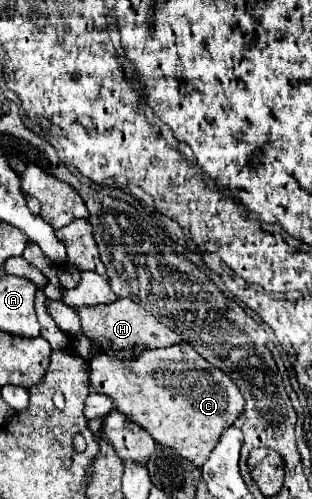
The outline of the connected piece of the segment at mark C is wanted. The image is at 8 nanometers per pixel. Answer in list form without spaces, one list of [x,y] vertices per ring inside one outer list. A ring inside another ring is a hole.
[[[178,343],[164,349],[148,349],[132,361],[122,361],[118,357],[100,353],[90,361],[90,383],[98,393],[112,397],[114,407],[144,427],[158,443],[174,449],[178,455],[198,467],[208,459],[212,447],[218,445],[222,431],[230,427],[244,411],[244,397],[234,381],[202,359],[188,343]]]

